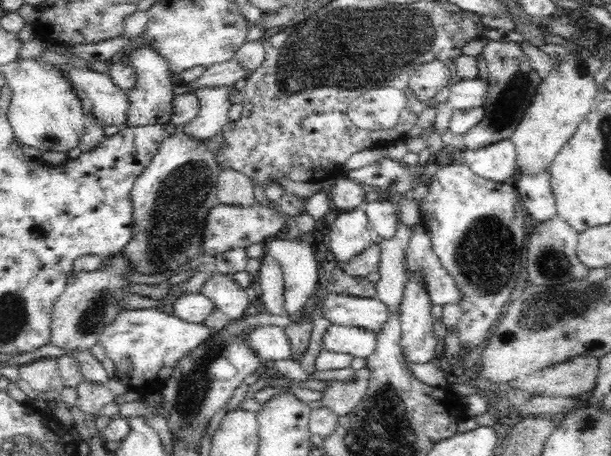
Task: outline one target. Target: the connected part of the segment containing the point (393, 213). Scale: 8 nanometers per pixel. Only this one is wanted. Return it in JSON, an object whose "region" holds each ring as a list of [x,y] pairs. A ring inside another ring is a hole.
{"region":[[[378,199],[364,205],[365,213],[372,228],[380,239],[389,239],[394,233],[399,220],[399,211],[390,199]]]}

